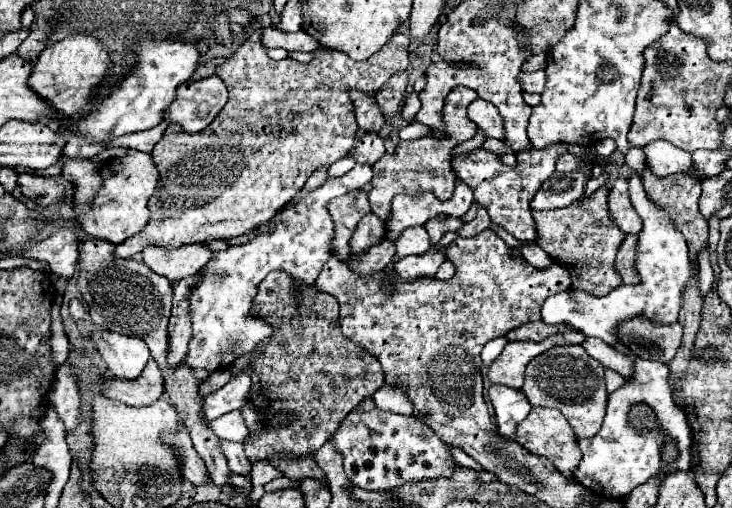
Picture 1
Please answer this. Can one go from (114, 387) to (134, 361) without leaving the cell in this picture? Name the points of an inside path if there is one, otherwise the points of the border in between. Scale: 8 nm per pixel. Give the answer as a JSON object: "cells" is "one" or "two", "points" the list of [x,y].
{"cells":"two","points":[[108,370],[116,377],[134,380],[143,373],[147,362],[152,357]]}

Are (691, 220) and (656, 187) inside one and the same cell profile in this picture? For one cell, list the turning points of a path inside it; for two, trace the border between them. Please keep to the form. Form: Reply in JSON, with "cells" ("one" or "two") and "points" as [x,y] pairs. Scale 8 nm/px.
{"cells":"one","points":[[668,201]]}

